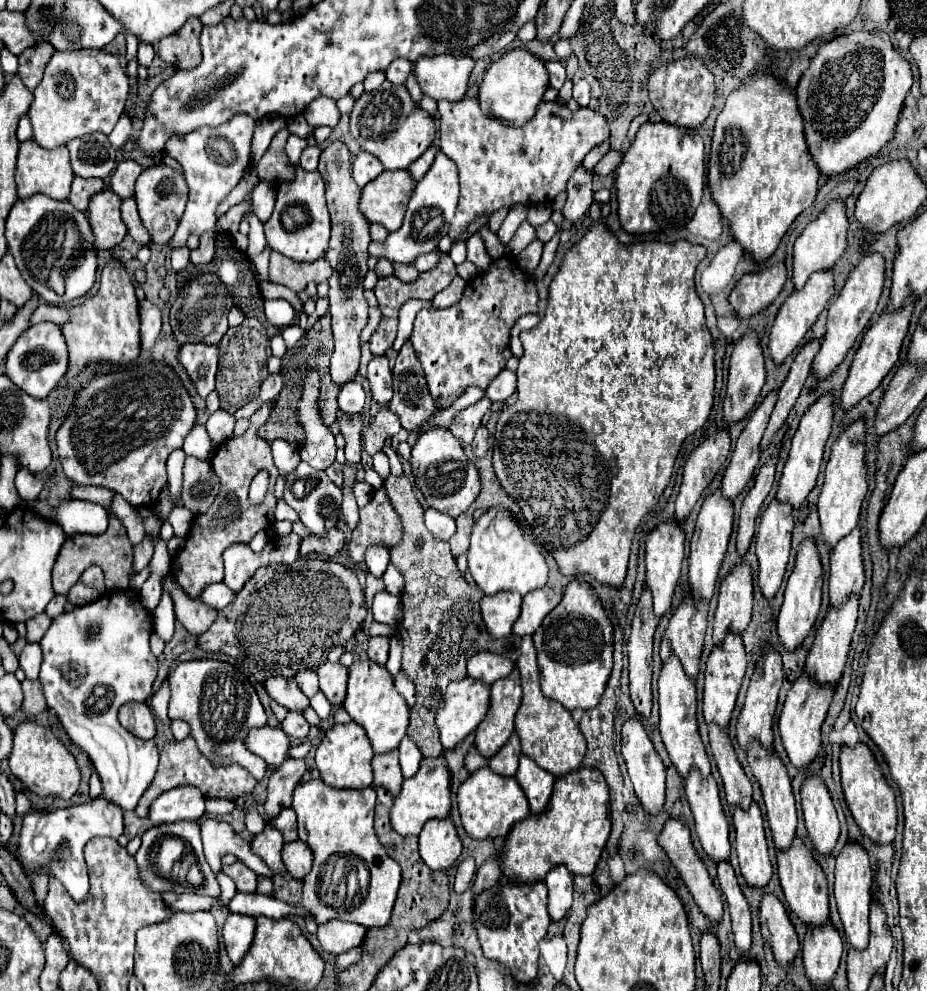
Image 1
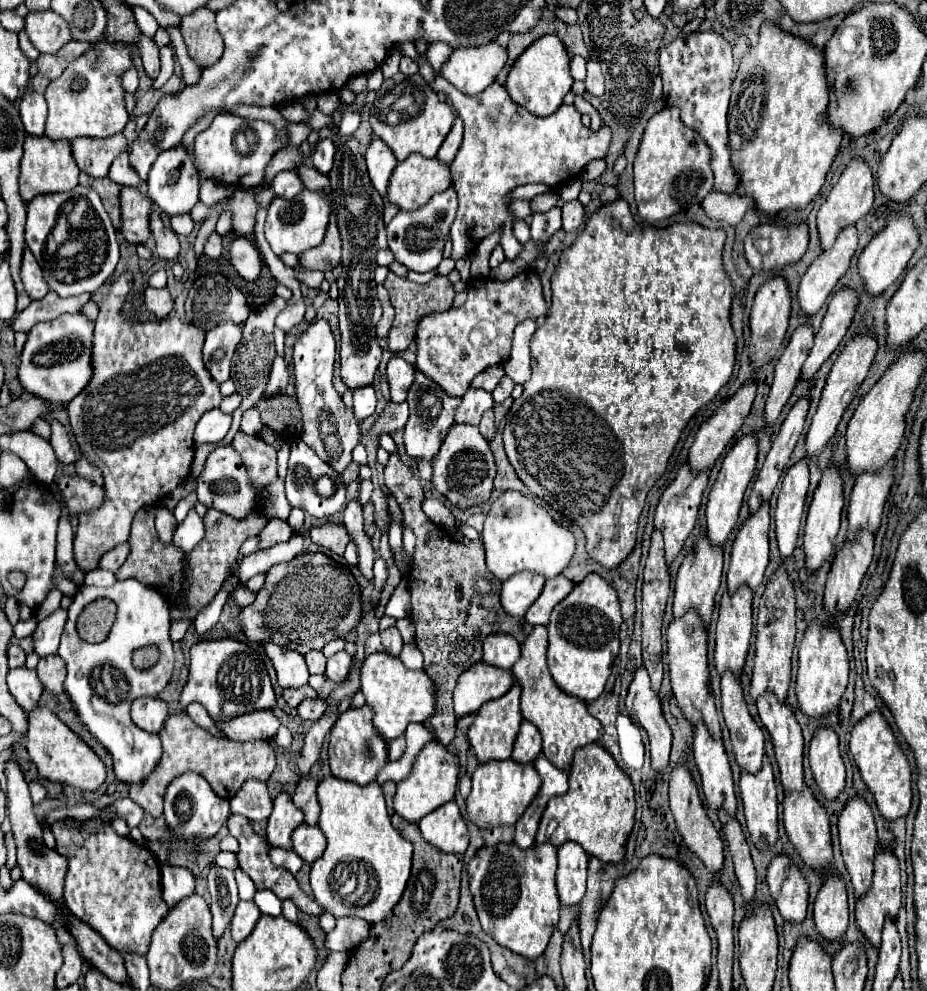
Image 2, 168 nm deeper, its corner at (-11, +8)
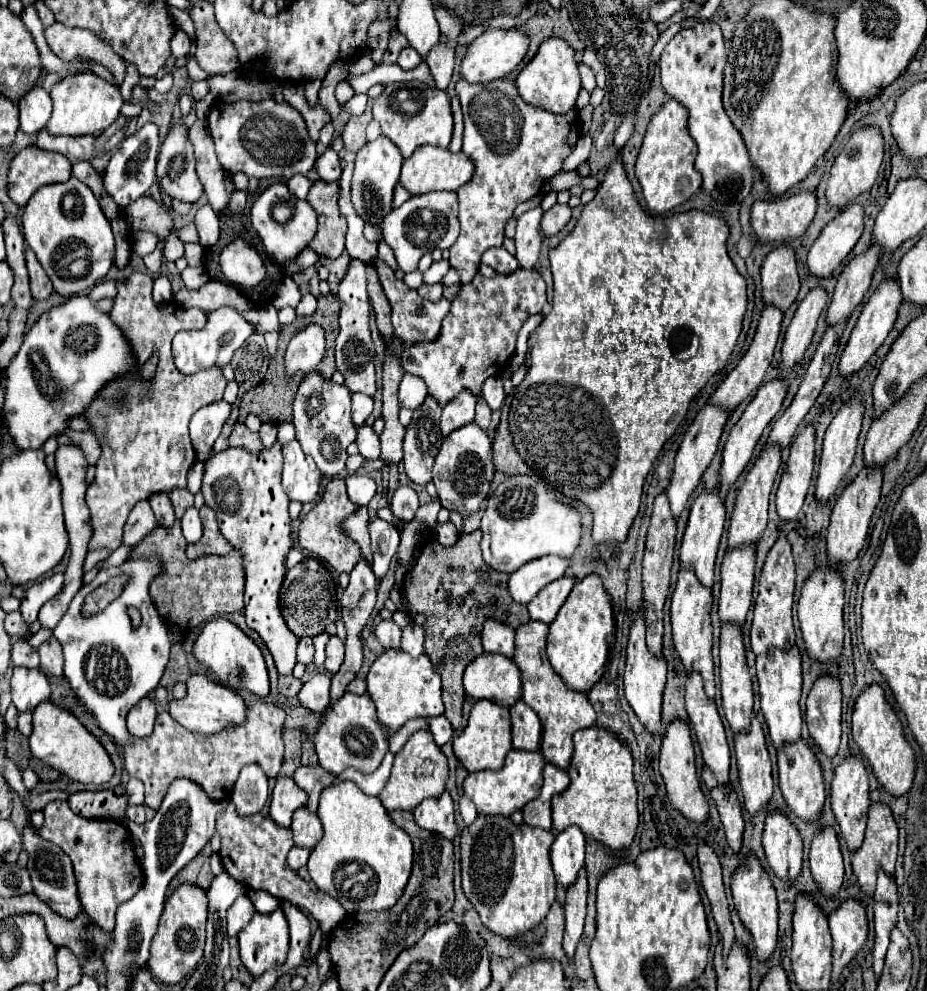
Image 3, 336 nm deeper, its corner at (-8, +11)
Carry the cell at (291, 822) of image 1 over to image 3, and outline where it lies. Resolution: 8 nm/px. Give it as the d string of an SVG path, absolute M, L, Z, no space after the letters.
M315 765L315 767L299 767L293 775L295 783L309 795L309 801L307 801L307 809L311 813L317 813L317 803L319 803L319 795L321 795L321 789L331 785L335 781L335 777L331 773L327 773L321 765Z

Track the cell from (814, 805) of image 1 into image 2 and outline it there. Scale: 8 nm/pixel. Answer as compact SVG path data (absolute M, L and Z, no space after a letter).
M818 726L810 742L810 768L820 792L834 800L844 790L844 760L838 748L838 734L830 726Z

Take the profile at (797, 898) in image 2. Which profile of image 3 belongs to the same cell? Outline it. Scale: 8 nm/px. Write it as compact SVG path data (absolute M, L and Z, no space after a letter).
M781 811L767 813L763 849L775 877L787 879L787 883L795 883L801 877L803 841L799 831Z

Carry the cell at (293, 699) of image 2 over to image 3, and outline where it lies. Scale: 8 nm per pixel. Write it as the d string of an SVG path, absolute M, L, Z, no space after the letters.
M279 677L279 695L283 695L283 697L287 697L287 699L291 699L291 697L297 697L297 693L299 693L299 689L303 687L303 681L301 679L297 679L297 677Z

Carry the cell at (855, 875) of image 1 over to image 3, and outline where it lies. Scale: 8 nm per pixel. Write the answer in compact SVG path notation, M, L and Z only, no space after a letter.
M847 757L835 769L835 777L833 777L833 783L831 783L831 809L833 809L833 815L835 815L835 819L839 823L841 837L845 839L849 853L857 853L859 847L863 845L869 805L871 805L871 799L869 799L869 777L867 777L867 771L865 771L865 763L863 763L863 759Z

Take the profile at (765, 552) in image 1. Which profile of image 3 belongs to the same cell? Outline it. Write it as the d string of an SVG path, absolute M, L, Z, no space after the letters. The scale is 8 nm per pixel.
M805 427L793 441L789 449L789 461L781 475L777 489L777 513L781 521L797 519L801 505L805 501L815 459L815 429Z

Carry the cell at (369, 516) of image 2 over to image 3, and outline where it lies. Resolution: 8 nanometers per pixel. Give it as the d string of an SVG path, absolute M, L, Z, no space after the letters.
M359 507L343 525L343 531L357 541L357 545L361 547L363 557L367 557L367 561L371 563L371 543L369 543L369 513L367 507Z

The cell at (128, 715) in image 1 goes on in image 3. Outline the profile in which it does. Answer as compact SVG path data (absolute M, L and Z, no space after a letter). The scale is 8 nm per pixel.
M143 697L137 705L131 707L129 715L127 715L127 729L133 737L147 737L153 733L153 725L155 725L155 703L149 697Z

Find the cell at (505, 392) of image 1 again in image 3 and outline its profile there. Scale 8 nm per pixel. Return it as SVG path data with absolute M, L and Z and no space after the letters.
M497 375L497 377L489 377L483 385L483 391L481 395L485 397L485 401L489 403L489 407L495 411L503 405L503 399L505 399L505 393L503 393L503 379Z

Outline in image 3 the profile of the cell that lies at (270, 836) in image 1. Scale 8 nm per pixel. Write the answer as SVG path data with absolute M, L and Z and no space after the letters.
M279 777L273 793L271 793L271 805L269 805L269 817L283 829L291 825L293 811L307 805L307 793L295 785L291 777Z

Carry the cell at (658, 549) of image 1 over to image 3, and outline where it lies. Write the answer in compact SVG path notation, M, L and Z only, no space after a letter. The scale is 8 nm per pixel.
M705 405L697 413L697 417L691 423L691 427L687 429L687 433L685 433L681 445L679 445L677 457L675 457L675 467L673 467L671 481L669 481L667 489L665 489L665 495L667 495L669 505L671 505L671 513L673 513L675 519L681 517L681 513L683 513L689 497L693 495L693 491L697 489L697 485L699 485L705 469L709 467L709 463L711 463L711 459L713 459L713 455L717 451L717 443L719 443L719 437L723 433L723 425L725 425L727 419L729 419L729 415L725 411L721 411L717 407L711 407L711 405Z

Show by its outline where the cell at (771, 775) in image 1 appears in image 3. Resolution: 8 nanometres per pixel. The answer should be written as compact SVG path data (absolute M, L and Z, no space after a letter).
M791 647L787 653L779 653L779 649L771 649L771 653L757 657L757 679L759 679L759 695L761 695L761 711L765 715L771 741L775 749L783 749L787 743L795 743L801 737L801 655L797 647Z

